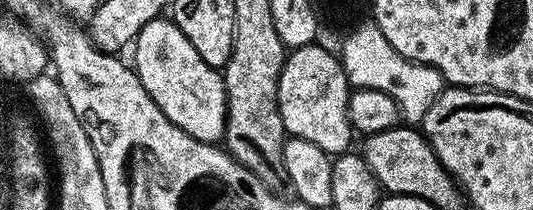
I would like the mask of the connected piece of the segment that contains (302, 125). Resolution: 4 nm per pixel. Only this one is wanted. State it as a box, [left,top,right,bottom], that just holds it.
[277,42,351,154]

